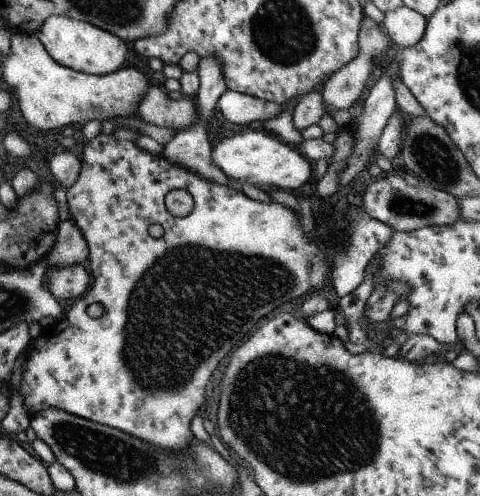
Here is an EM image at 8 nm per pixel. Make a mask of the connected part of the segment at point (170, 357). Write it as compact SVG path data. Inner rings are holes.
M101 133L94 135L83 145L79 164L80 169L75 182L65 189L64 193L70 220L79 229L87 245L88 267L90 267L90 277L92 277L90 287L82 294L82 299L76 299L74 303L69 302L69 308L65 309L62 317L58 317L48 326L41 326L39 332L28 342L24 349L25 358L22 365L23 370L20 373L18 395L22 397L22 403L28 413L46 408L62 410L85 420L119 429L142 441L152 443L156 447L170 449L174 452L176 449L182 449L182 453L184 453L189 448L191 439L194 438L189 429L190 419L196 413L196 409L202 405L202 401L206 399L204 387L206 387L212 371L218 367L220 359L228 353L228 349L234 349L238 345L238 341L242 341L246 337L246 333L256 329L264 319L276 314L284 303L294 301L302 295L308 297L310 294L322 293L321 290L326 287L331 269L330 261L328 261L329 245L319 238L332 233L336 240L340 240L342 229L331 231L331 216L334 213L325 214L322 211L322 205L319 209L315 208L312 213L314 233L306 235L306 233L302 233L300 220L298 220L299 214L293 212L289 207L272 201L265 203L252 200L241 190L233 190L228 186L200 177L182 166L171 164L162 155L148 153L140 149L133 141L116 140ZM172 189L184 189L193 199L192 210L185 217L172 216L164 206L164 195ZM154 223L162 227L163 233L158 238L148 234L148 227ZM92 303L97 303L102 308L100 317L90 317L86 312L86 307Z

